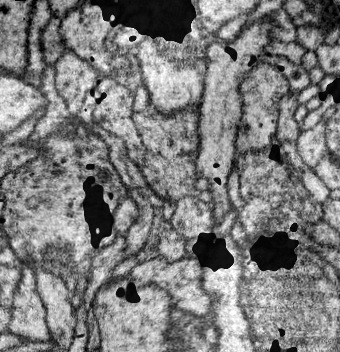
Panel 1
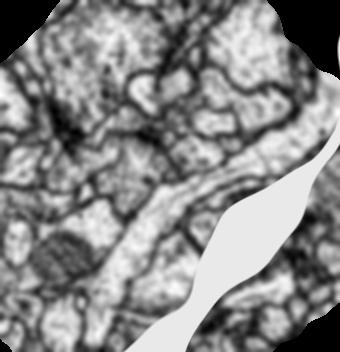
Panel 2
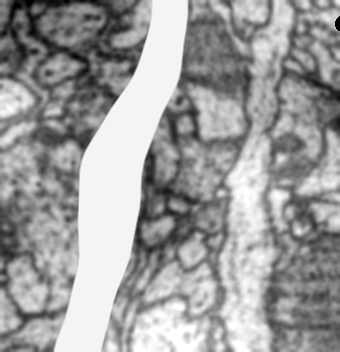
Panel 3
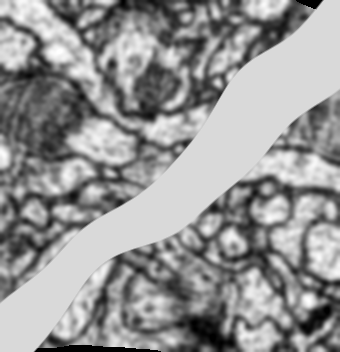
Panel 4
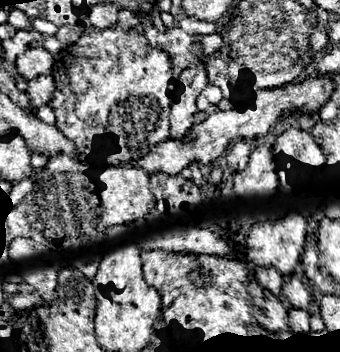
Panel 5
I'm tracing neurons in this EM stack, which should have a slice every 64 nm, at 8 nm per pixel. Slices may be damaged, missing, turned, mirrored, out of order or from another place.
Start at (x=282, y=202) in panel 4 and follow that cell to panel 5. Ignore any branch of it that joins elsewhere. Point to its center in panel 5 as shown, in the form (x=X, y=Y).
(x=259, y=183)

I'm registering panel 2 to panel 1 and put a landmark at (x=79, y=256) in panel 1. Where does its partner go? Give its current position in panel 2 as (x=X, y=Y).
(x=144, y=31)

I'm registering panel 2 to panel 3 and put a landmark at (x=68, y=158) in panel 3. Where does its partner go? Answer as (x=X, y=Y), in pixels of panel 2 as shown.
(x=95, y=116)

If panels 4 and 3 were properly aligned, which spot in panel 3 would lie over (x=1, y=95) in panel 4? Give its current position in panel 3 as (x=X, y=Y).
(x=210, y=20)

